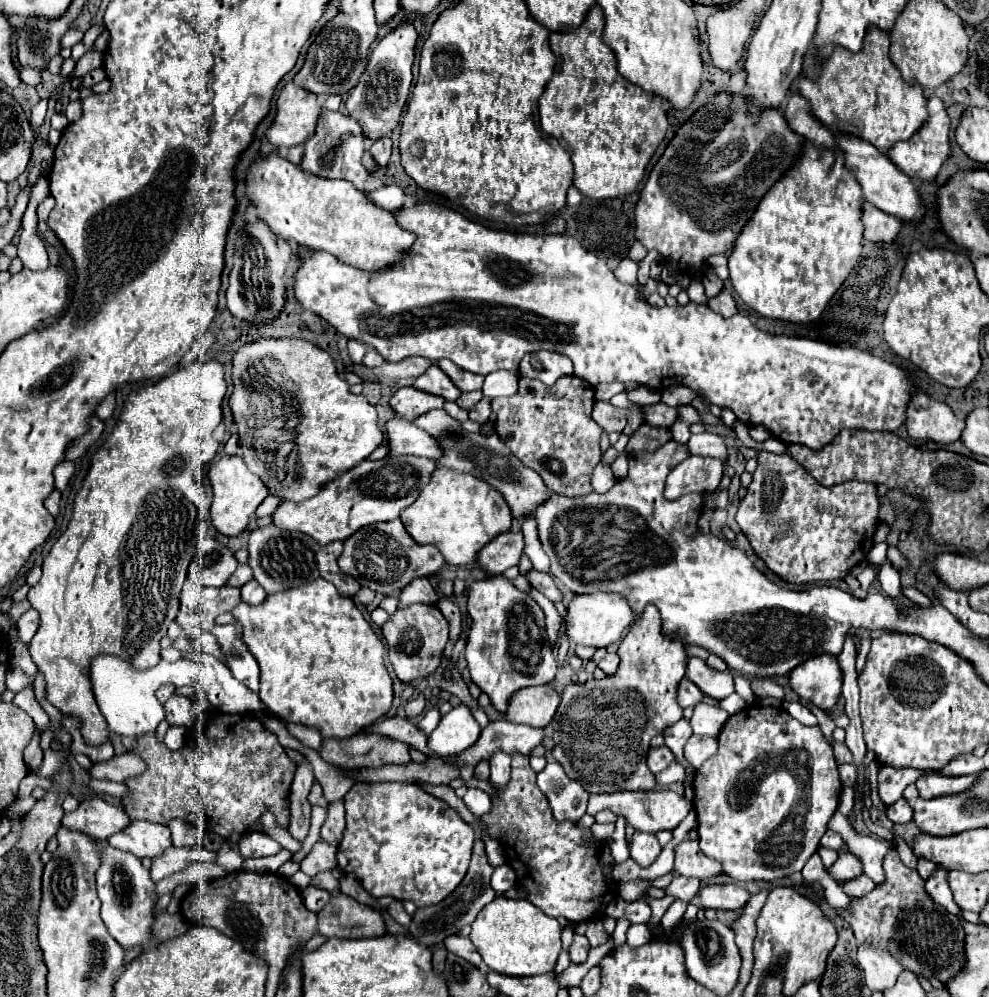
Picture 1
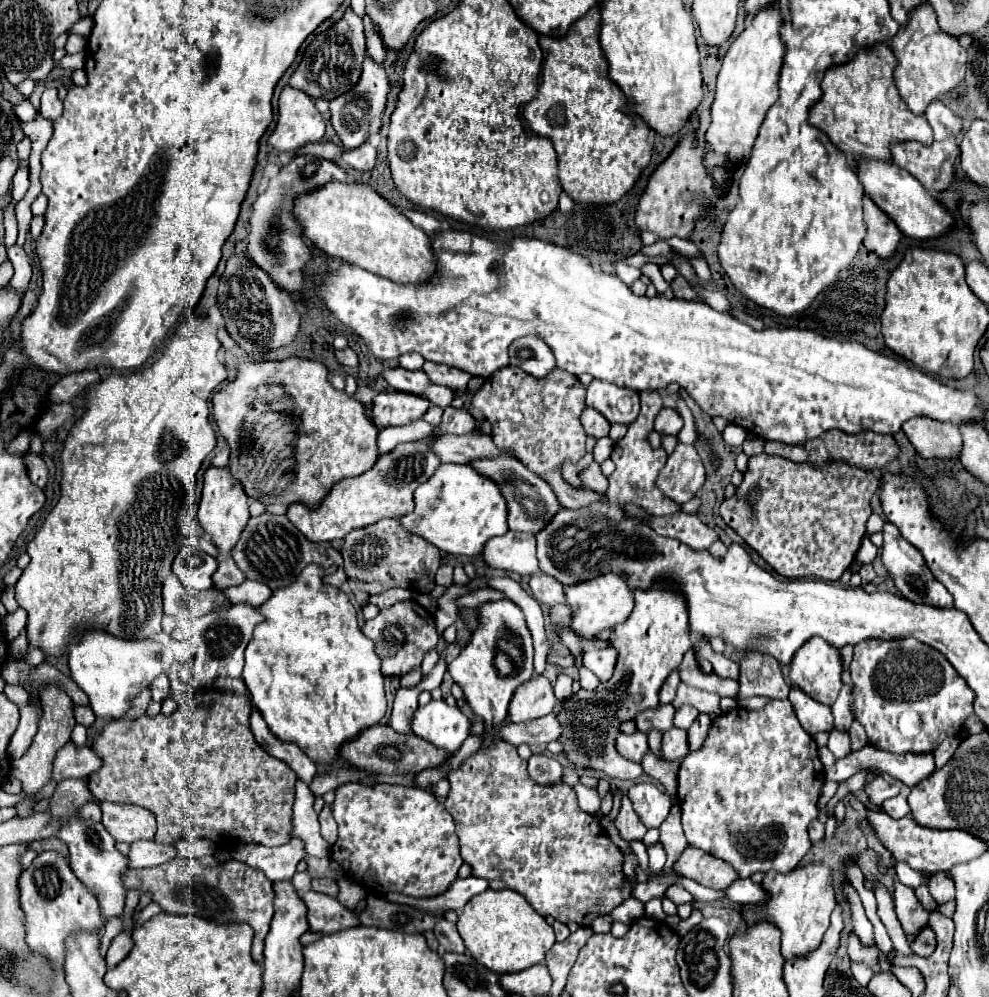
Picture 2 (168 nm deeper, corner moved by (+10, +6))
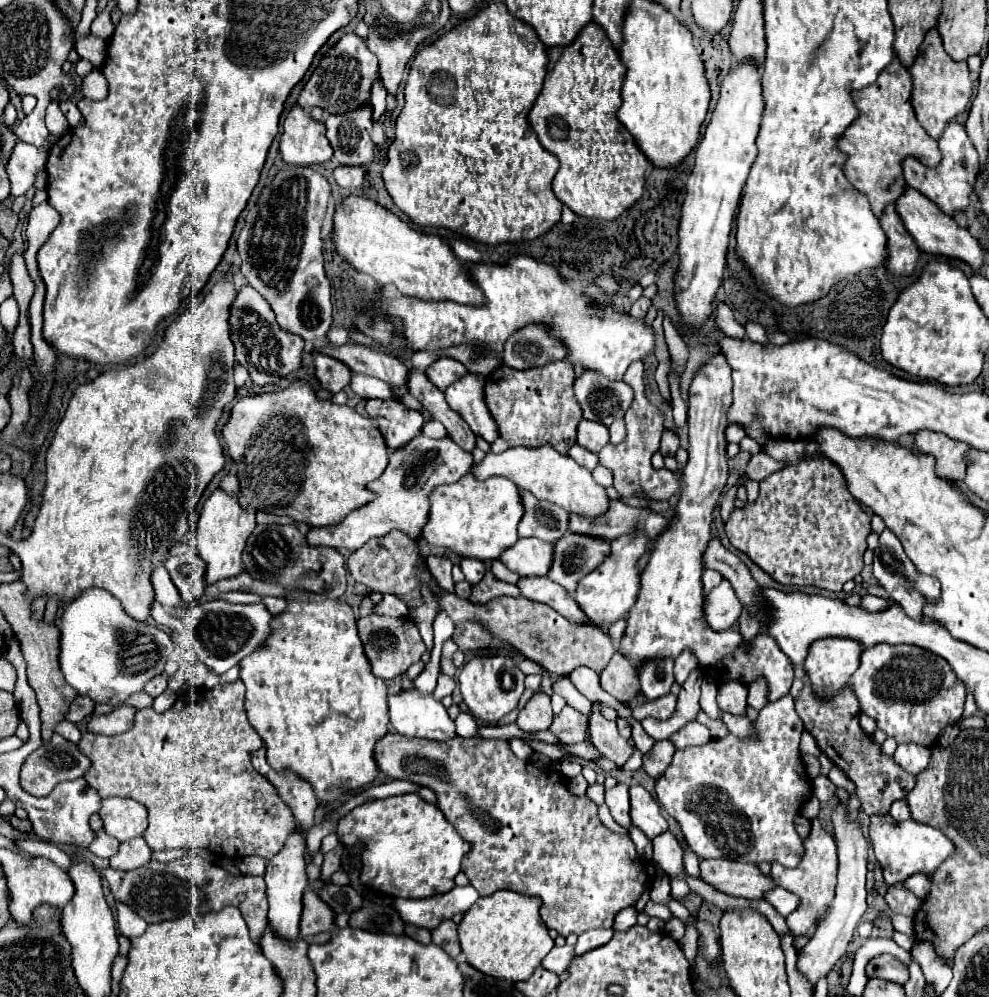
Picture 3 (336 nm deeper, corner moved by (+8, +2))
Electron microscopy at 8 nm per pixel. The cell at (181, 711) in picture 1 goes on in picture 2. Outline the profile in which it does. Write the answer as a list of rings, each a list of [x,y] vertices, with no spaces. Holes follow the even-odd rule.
[[[165,674],[151,682],[151,694],[155,702],[163,702],[165,698],[169,698],[169,678]]]

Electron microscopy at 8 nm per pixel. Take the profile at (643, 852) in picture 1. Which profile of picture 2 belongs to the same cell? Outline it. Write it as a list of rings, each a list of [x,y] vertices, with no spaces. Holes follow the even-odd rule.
[[[623,796],[623,800],[621,800],[621,810],[619,810],[619,816],[615,820],[615,828],[619,830],[621,838],[629,844],[633,840],[643,840],[643,836],[647,832],[647,828],[639,822],[639,818],[637,818],[631,802],[627,800],[627,796]]]

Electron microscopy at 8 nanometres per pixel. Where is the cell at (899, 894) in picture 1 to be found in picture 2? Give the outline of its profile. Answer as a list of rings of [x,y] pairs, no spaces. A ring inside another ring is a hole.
[[[927,924],[927,926],[913,938],[911,950],[913,950],[917,956],[929,956],[929,954],[933,954],[935,944],[937,944],[935,932],[933,932],[933,928]]]

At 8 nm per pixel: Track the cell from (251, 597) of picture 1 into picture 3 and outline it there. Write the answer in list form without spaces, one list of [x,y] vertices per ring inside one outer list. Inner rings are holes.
[[[265,596],[265,598],[263,598],[263,604],[267,606],[267,610],[269,610],[271,614],[281,614],[281,612],[285,612],[285,608],[287,608],[287,602],[285,602],[285,600],[281,600],[281,598],[271,598],[271,596]]]

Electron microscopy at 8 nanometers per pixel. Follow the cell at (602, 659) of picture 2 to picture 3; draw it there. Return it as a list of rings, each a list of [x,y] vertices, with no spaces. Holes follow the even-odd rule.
[[[615,652],[607,668],[601,672],[601,688],[621,704],[629,704],[641,694],[637,672],[623,654]]]

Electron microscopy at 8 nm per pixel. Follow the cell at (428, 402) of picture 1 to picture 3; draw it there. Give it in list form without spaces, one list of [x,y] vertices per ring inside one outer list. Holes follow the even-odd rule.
[[[367,400],[365,412],[377,420],[377,428],[393,450],[409,444],[425,424],[425,416],[421,412],[409,410],[403,402],[395,400]]]

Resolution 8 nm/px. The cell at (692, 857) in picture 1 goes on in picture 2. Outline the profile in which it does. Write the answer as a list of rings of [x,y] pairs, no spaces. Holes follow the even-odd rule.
[[[687,846],[681,852],[675,862],[675,872],[713,890],[725,890],[725,886],[739,878],[727,862],[721,862],[719,858],[701,852],[693,846]]]

